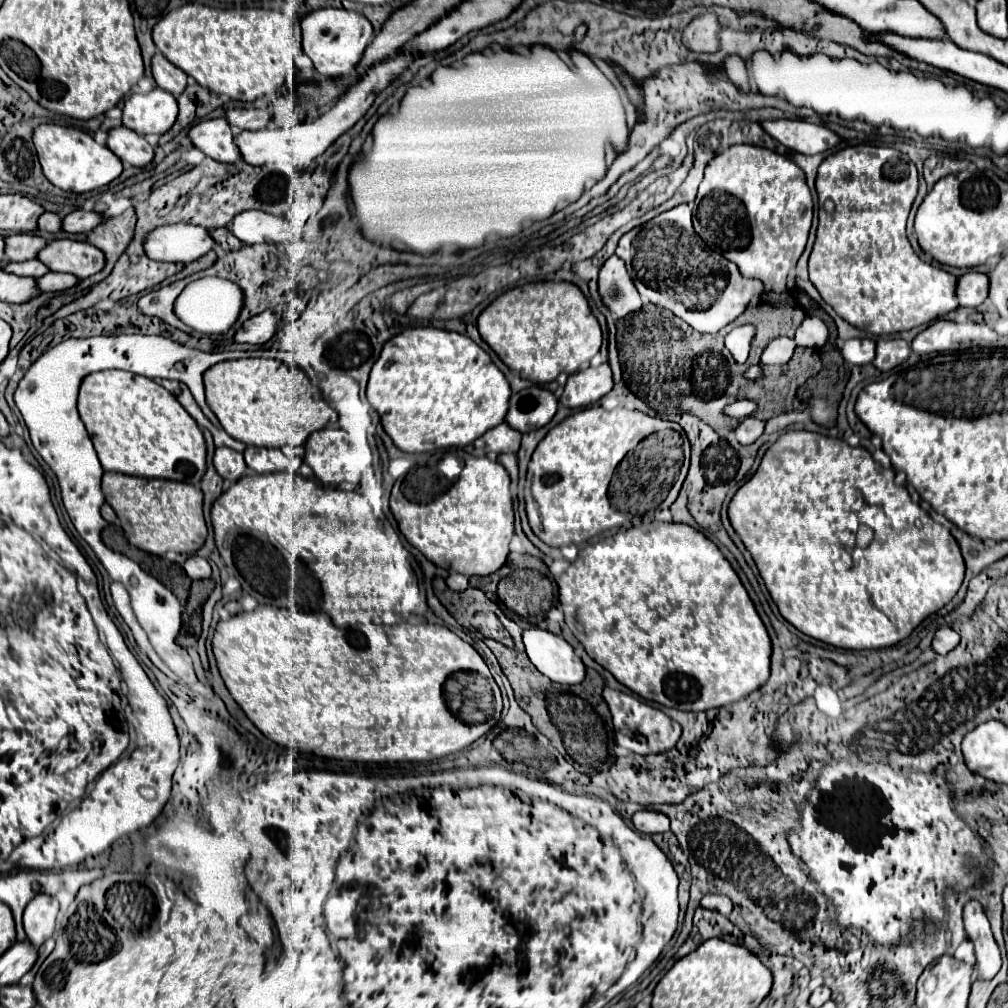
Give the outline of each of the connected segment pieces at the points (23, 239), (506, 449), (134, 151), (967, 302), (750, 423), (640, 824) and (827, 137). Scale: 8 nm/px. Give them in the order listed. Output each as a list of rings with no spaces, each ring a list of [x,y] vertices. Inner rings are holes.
[[[18,233],[6,237],[6,261],[28,261],[36,259],[36,255],[48,245],[48,241],[40,235]]]
[[[502,423],[494,429],[488,429],[488,433],[484,433],[480,441],[475,441],[473,445],[475,449],[486,449],[486,453],[496,457],[504,453],[518,453],[520,441],[522,433],[512,429],[508,423]]]
[[[128,127],[108,131],[108,149],[112,149],[124,163],[134,167],[146,167],[154,159],[154,147]]]
[[[970,271],[958,279],[956,295],[962,307],[978,307],[988,299],[988,289],[990,289],[988,275]]]
[[[746,417],[738,427],[736,427],[736,439],[742,445],[752,445],[762,433],[764,433],[764,421],[756,419],[756,417]]]
[[[640,809],[632,815],[632,823],[640,833],[664,833],[670,829],[670,821],[664,813],[660,811],[650,811],[650,809]]]
[[[778,119],[778,121],[762,121],[760,123],[768,135],[778,139],[784,147],[804,153],[816,155],[828,149],[834,149],[842,139],[824,125],[808,123],[802,119]]]

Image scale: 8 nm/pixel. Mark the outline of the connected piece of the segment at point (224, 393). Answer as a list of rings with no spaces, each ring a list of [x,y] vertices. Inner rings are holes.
[[[236,359],[218,363],[216,367],[208,369],[208,373],[204,373],[204,385],[206,385],[206,401],[220,419],[226,433],[246,445],[254,447],[304,445],[310,433],[324,429],[332,417],[334,425],[338,421],[336,409],[322,399],[318,385],[300,367],[288,367],[286,363],[276,359]]]

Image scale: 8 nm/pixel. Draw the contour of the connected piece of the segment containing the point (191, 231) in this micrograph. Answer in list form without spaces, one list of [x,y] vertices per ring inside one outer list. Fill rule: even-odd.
[[[168,225],[148,233],[144,249],[156,261],[190,263],[216,247],[210,231],[200,225]]]

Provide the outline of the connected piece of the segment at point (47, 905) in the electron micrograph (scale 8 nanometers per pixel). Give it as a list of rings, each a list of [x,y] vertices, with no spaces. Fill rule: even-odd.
[[[44,893],[36,895],[36,901],[30,901],[24,909],[24,931],[34,947],[40,947],[46,939],[54,935],[58,909],[58,899]]]

